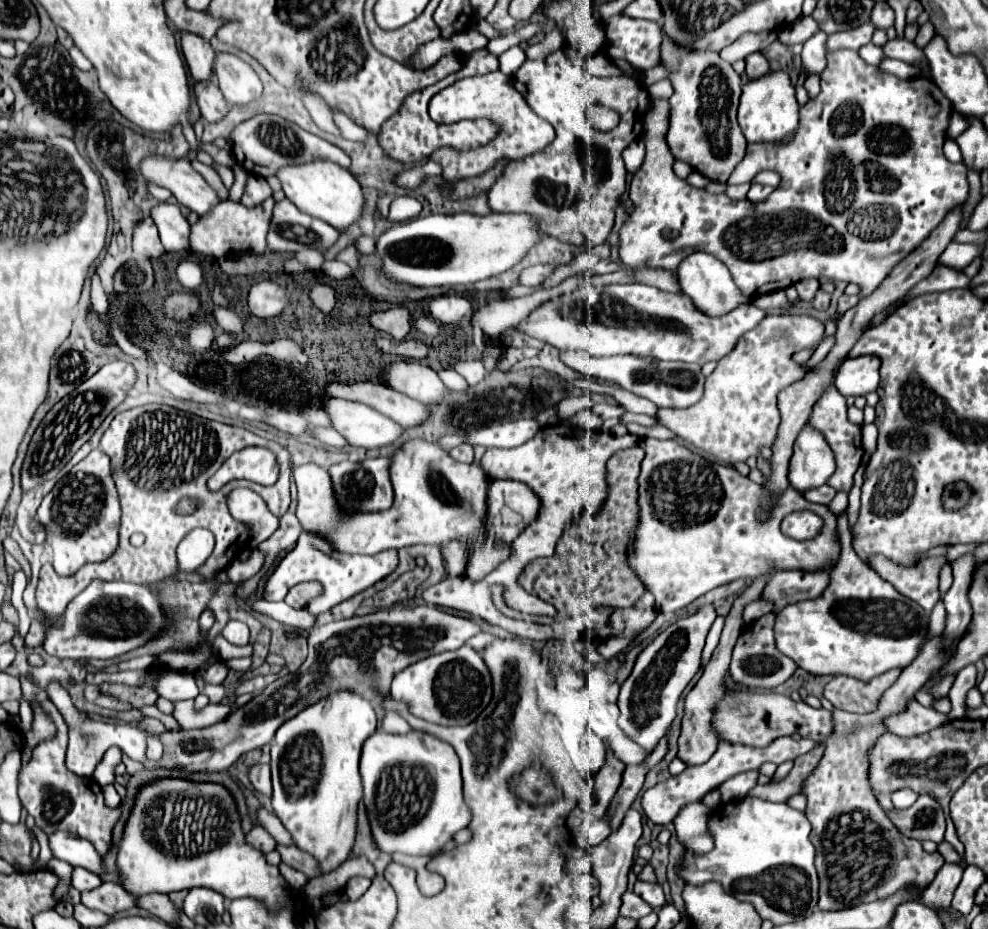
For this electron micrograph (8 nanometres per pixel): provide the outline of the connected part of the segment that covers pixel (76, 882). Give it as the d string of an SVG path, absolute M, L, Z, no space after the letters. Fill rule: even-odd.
M75 868L73 870L73 886L79 892L91 892L101 886L101 878L93 872L87 872L85 868Z

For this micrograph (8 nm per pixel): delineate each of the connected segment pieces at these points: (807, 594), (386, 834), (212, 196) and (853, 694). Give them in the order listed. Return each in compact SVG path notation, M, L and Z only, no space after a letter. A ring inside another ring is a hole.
M775 572L757 600L773 604L773 612L801 600L817 598L829 582L829 572Z
M417 730L403 736L375 732L363 744L361 778L371 836L381 852L429 856L471 822L463 800L459 758L447 742L435 736Z
M149 156L141 162L141 172L149 182L155 182L171 190L179 204L187 206L191 212L197 212L199 216L209 214L219 202L215 190L189 164L189 160Z
M889 670L869 682L855 680L849 676L835 676L827 686L823 696L835 704L835 708L855 714L873 712L879 704L883 692L897 680L901 670Z

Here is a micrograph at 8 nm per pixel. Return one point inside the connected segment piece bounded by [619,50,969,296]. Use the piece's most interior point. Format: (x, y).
(872, 145)

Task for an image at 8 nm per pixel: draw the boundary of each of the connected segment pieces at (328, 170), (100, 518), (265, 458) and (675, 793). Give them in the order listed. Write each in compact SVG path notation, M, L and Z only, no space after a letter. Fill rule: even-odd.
M317 160L311 164L301 164L301 166L291 166L291 168L281 168L277 178L283 184L283 192L285 196L305 214L319 218L327 224L331 224L337 230L349 230L349 226L353 226L355 222L361 220L363 210L365 210L365 198L363 198L363 190L361 184L357 182L357 178L327 160Z
M95 448L53 486L37 510L37 520L45 528L47 542L51 546L53 568L59 574L69 576L87 562L103 562L109 558L119 544L119 508L121 504L113 482L109 456Z
M249 446L239 452L235 452L225 464L209 478L207 486L211 492L221 490L227 482L245 478L263 486L271 486L279 478L279 464L277 454L269 448L261 446Z
M781 736L781 738L773 740L765 748L749 748L749 746L743 746L743 744L729 744L727 740L719 740L719 746L717 746L715 754L707 762L703 762L699 766L687 766L679 776L671 776L669 780L659 782L653 788L649 788L643 794L643 800L641 800L643 812L647 814L647 818L651 822L667 826L667 824L671 824L671 820L675 820L675 816L677 816L677 812L681 810L683 804L691 804L693 800L701 800L707 792L719 788L725 780L733 778L735 774L741 774L741 772L747 772L747 770L755 770L755 768L759 768L765 762L783 764L787 760L795 760L797 756L809 752L815 744L817 742L805 740L805 738L797 742L791 736Z

